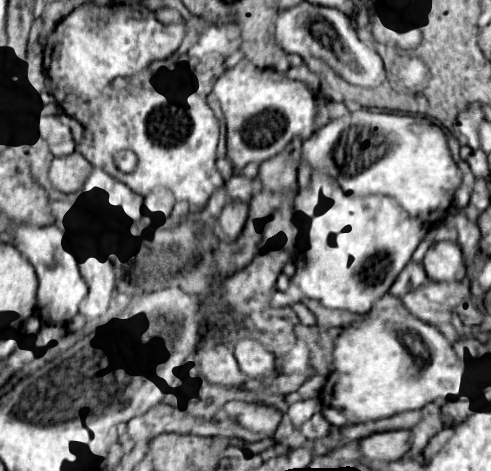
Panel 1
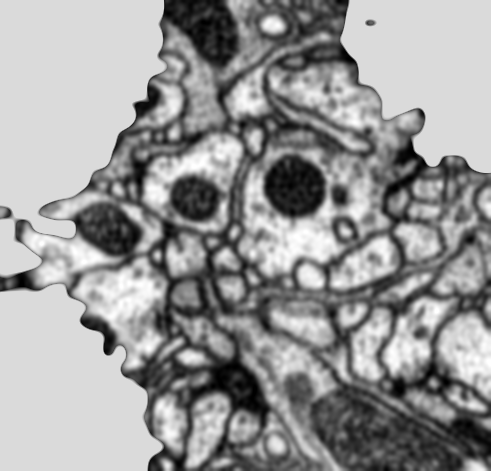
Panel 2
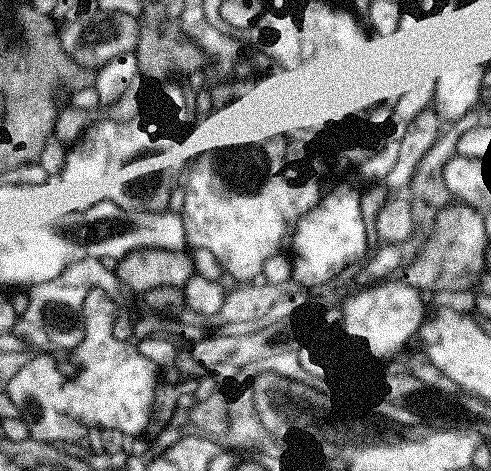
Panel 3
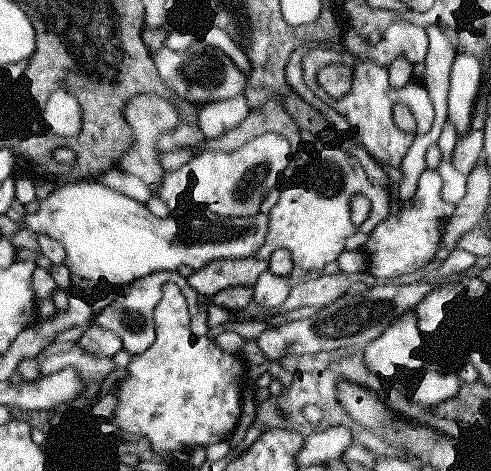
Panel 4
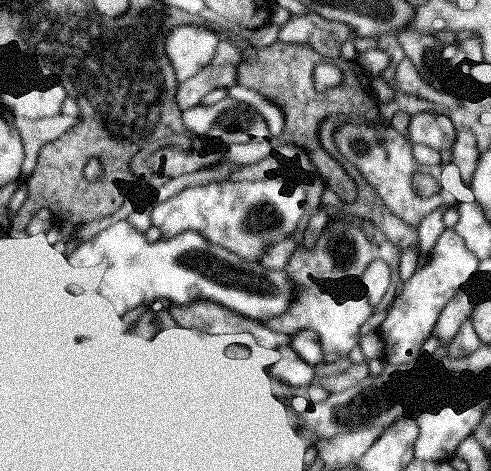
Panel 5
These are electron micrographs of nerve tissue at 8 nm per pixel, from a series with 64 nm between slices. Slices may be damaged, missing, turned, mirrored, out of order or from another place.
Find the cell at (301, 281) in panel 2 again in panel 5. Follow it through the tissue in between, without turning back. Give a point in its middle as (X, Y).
(373, 347)

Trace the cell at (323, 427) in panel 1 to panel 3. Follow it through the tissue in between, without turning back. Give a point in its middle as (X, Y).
(112, 440)

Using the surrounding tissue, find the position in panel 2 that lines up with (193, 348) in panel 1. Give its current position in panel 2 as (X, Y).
(270, 407)

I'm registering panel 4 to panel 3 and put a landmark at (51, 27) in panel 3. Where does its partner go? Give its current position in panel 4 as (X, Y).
(137, 52)

